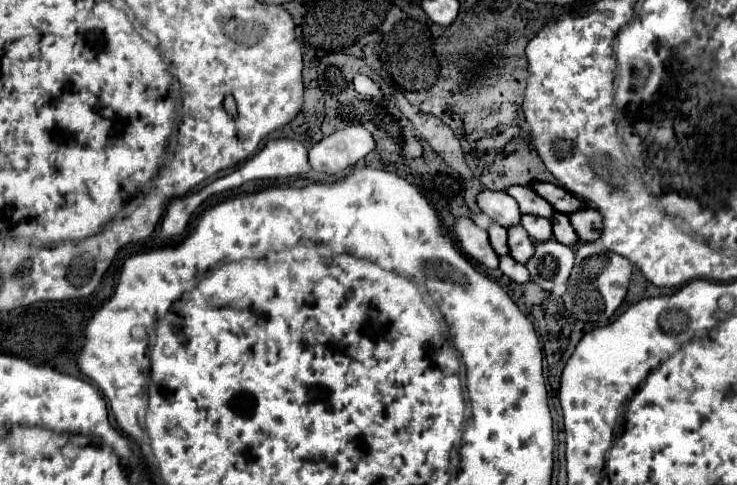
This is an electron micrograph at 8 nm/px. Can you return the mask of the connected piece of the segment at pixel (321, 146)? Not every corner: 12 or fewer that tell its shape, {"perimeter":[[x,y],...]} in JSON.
{"perimeter":[[356,125],[324,137],[308,155],[314,171],[338,175],[374,149]]}

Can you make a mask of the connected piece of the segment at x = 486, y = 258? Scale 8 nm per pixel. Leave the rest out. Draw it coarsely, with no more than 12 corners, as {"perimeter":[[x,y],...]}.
{"perimeter":[[458,217],[452,227],[460,249],[478,263],[496,269],[488,233],[470,217]]}

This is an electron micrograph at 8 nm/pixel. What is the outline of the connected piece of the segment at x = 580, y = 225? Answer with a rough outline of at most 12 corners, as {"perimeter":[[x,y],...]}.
{"perimeter":[[580,209],[570,223],[580,241],[600,237],[602,215]]}

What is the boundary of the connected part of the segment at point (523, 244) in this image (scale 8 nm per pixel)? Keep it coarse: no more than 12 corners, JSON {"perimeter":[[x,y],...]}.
{"perimeter":[[524,227],[508,229],[508,249],[518,263],[532,257],[534,245]]}

